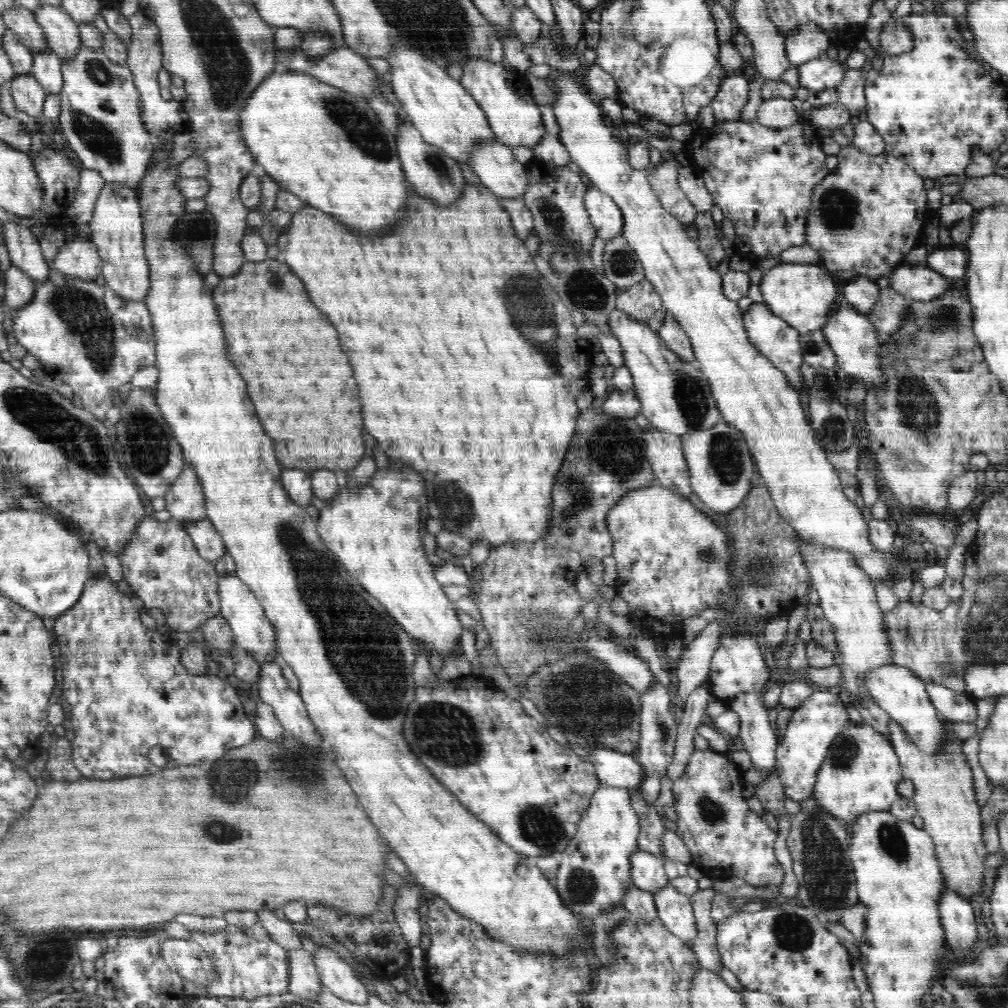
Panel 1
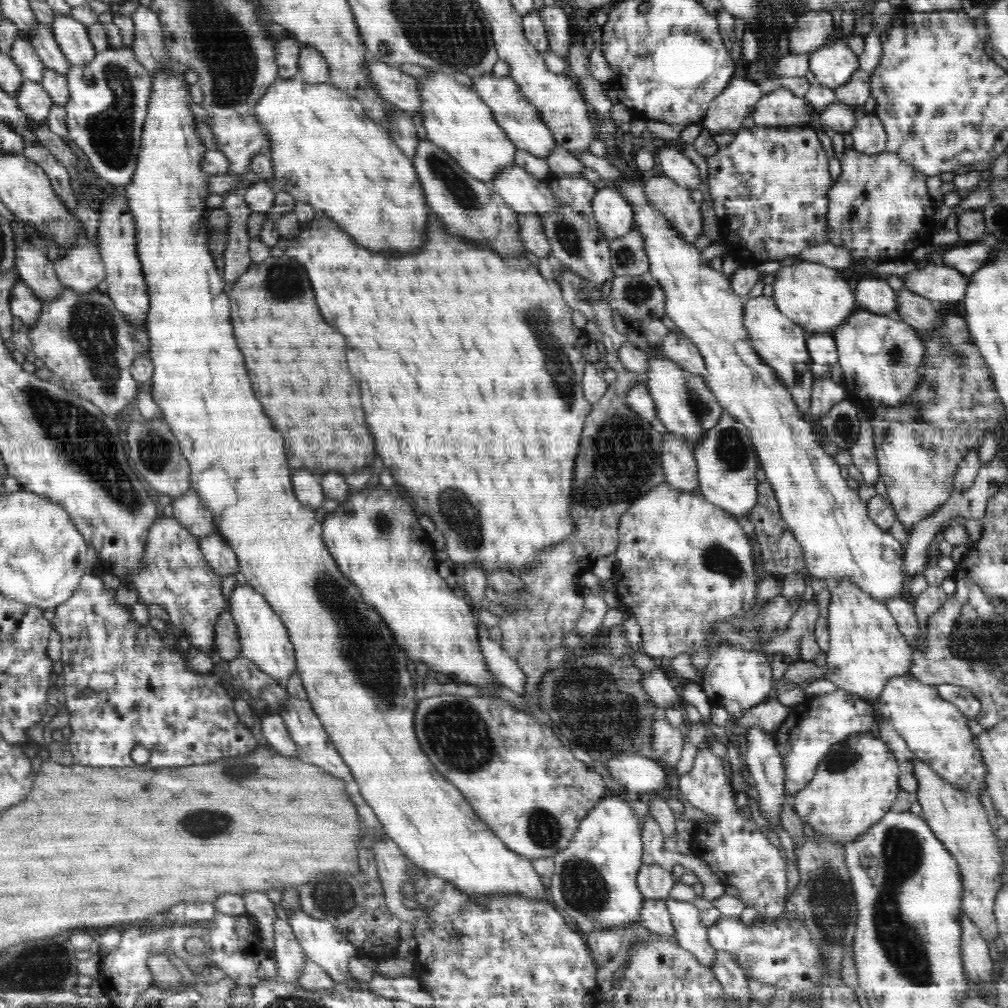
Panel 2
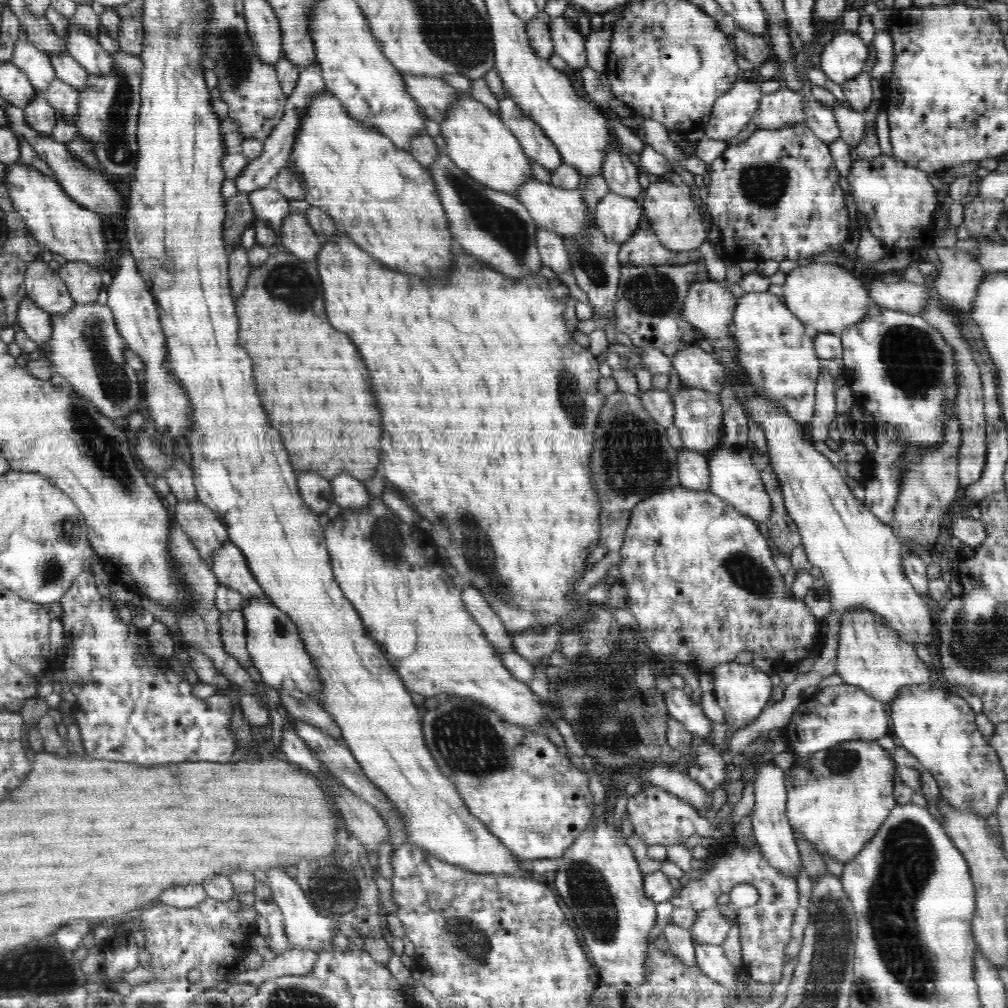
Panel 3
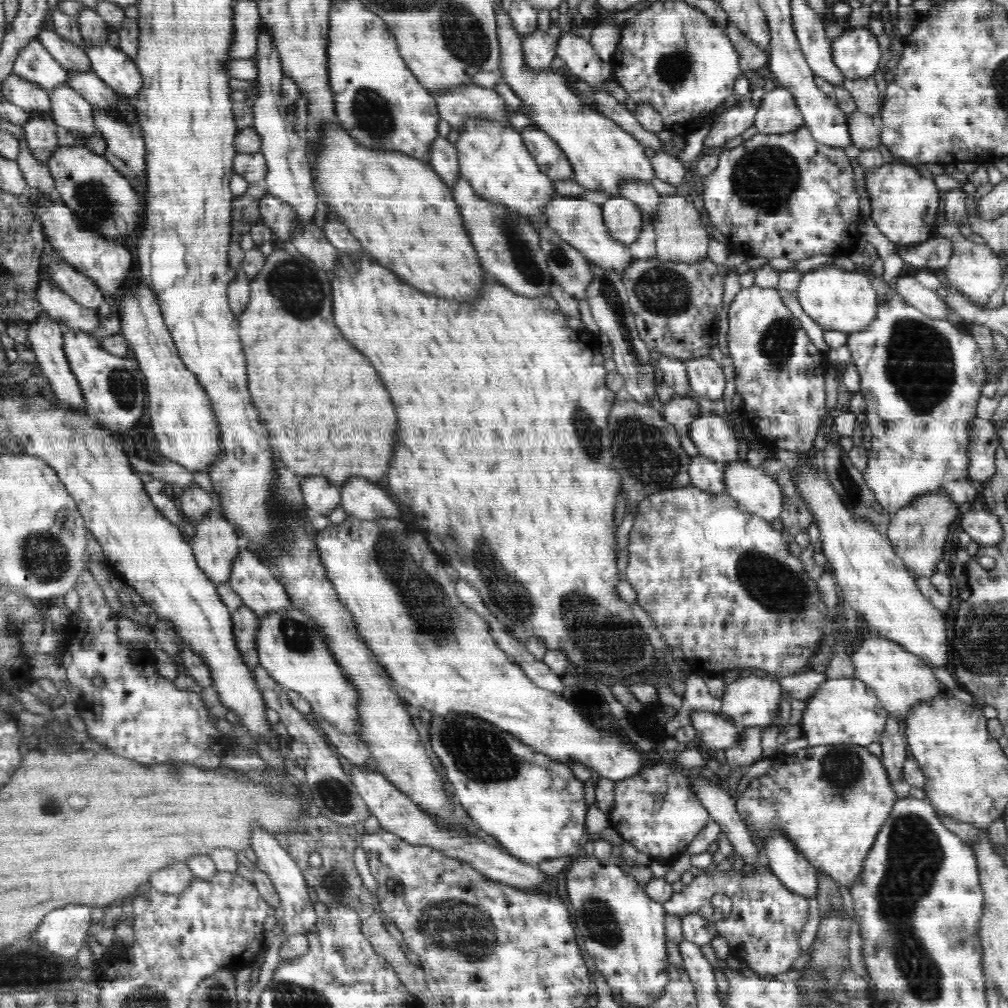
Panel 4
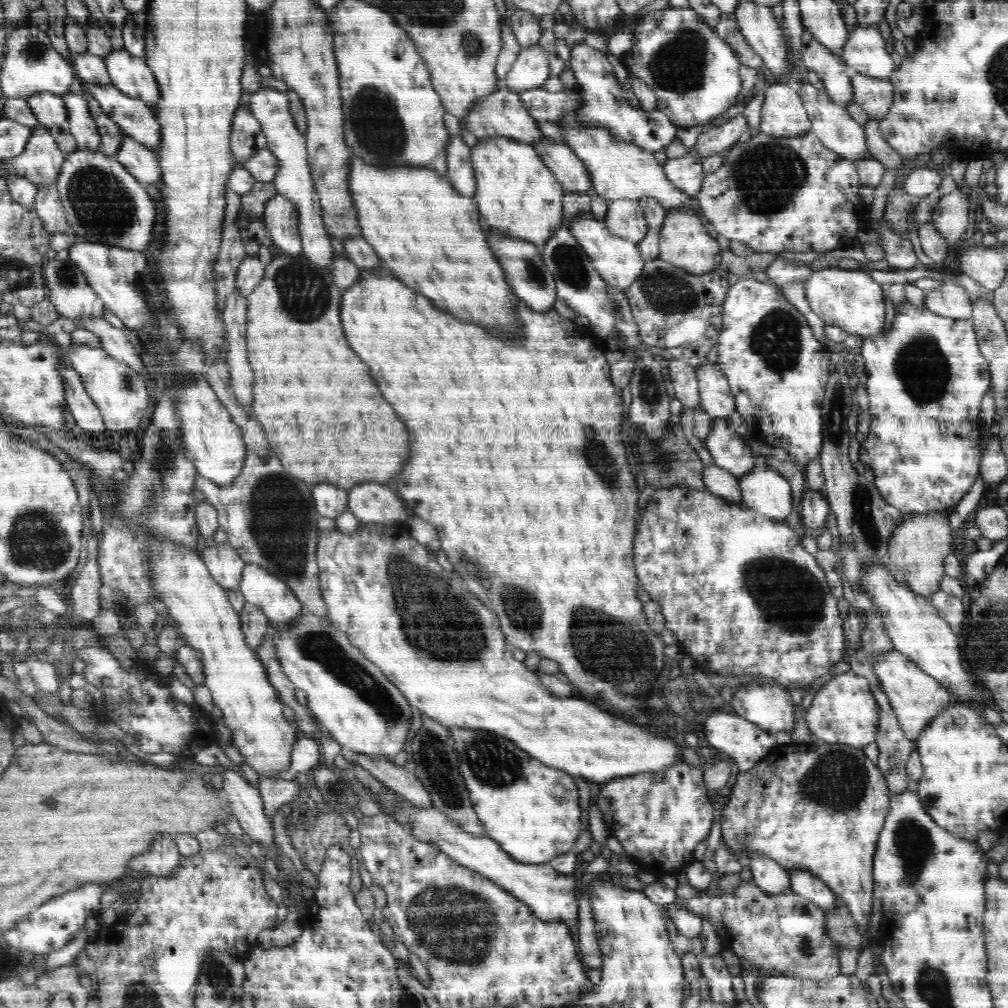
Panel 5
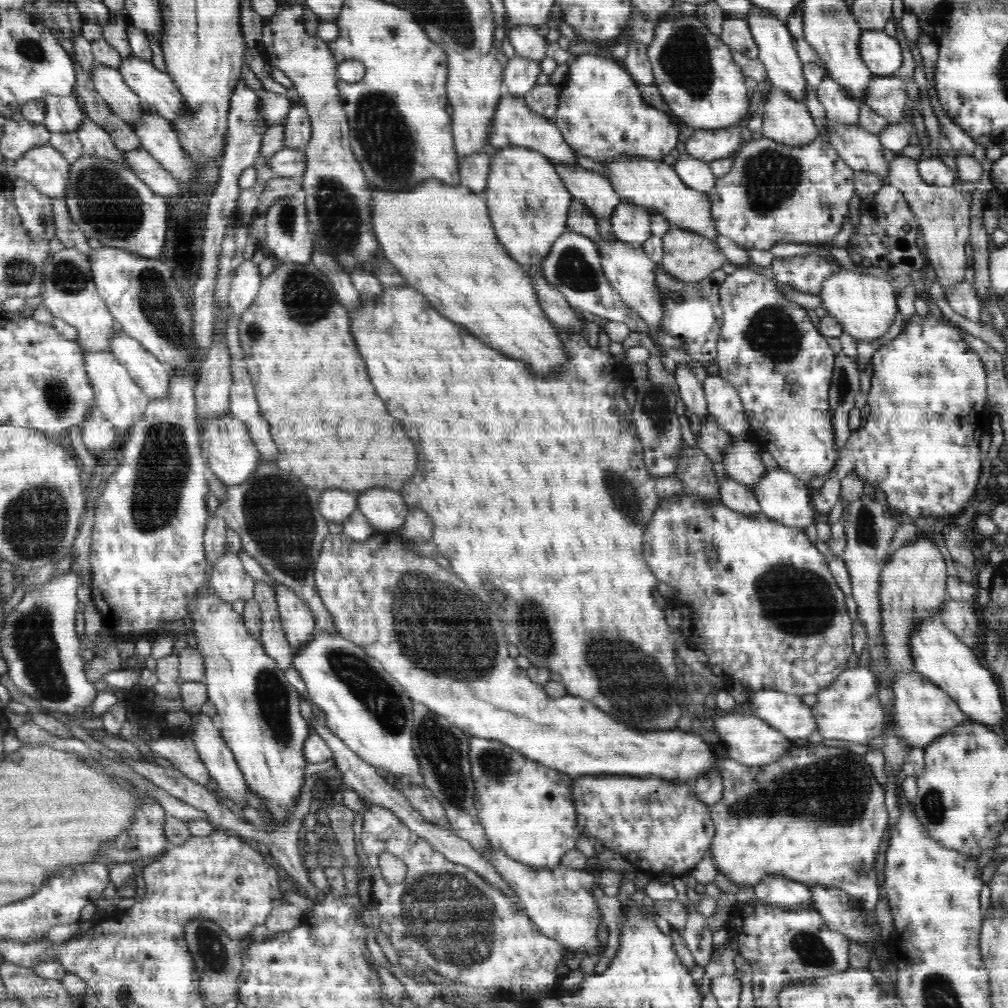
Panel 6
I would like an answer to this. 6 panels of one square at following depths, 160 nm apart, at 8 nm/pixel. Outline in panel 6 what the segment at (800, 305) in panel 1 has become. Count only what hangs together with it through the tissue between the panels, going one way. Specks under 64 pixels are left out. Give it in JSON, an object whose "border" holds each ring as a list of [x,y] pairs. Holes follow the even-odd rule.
{"border":[[[842,269],[824,279],[820,292],[821,304],[815,310],[820,318],[828,315],[842,326],[854,340],[865,342],[874,341],[883,337],[890,329],[894,321],[894,315],[898,312],[898,291],[894,283],[870,274],[860,274],[857,271]]]}

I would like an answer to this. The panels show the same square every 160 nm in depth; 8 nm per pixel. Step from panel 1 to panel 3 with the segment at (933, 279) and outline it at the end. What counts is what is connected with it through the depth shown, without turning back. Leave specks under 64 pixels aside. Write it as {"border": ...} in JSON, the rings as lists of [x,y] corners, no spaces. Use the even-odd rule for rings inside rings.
{"border":[[[940,247],[937,254],[940,268],[937,268],[938,276],[932,292],[949,310],[970,310],[978,287],[987,275],[986,271],[969,252]]]}

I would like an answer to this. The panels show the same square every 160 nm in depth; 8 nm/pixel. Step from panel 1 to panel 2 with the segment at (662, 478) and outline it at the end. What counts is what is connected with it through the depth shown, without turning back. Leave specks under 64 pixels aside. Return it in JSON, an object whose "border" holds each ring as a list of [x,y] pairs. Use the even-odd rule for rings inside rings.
{"border":[[[664,433],[661,440],[661,465],[665,482],[679,491],[691,492],[699,487],[698,465],[693,453],[694,447],[684,444],[680,437],[672,433]]]}

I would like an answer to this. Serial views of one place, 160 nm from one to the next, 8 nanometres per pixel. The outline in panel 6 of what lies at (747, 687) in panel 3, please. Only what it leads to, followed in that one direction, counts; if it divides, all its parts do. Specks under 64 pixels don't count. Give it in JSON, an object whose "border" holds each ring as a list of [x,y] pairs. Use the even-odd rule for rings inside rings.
{"border":[[[758,690],[749,701],[754,717],[765,720],[772,728],[790,740],[808,739],[818,730],[812,708],[800,697],[778,690]]]}

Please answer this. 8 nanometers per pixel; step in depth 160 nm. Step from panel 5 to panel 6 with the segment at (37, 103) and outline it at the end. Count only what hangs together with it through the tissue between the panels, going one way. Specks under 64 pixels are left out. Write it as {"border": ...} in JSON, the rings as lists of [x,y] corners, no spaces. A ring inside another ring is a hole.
{"border":[[[48,96],[45,104],[45,121],[43,125],[51,133],[77,131],[86,120],[80,101],[72,96]]]}

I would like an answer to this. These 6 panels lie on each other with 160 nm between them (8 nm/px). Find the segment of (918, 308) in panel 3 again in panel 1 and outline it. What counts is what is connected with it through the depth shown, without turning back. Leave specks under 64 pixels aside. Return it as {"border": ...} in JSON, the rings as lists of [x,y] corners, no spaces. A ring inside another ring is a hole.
{"border":[[[859,276],[847,282],[842,294],[844,295],[844,304],[865,314],[876,304],[880,287],[878,287],[876,281]]]}

